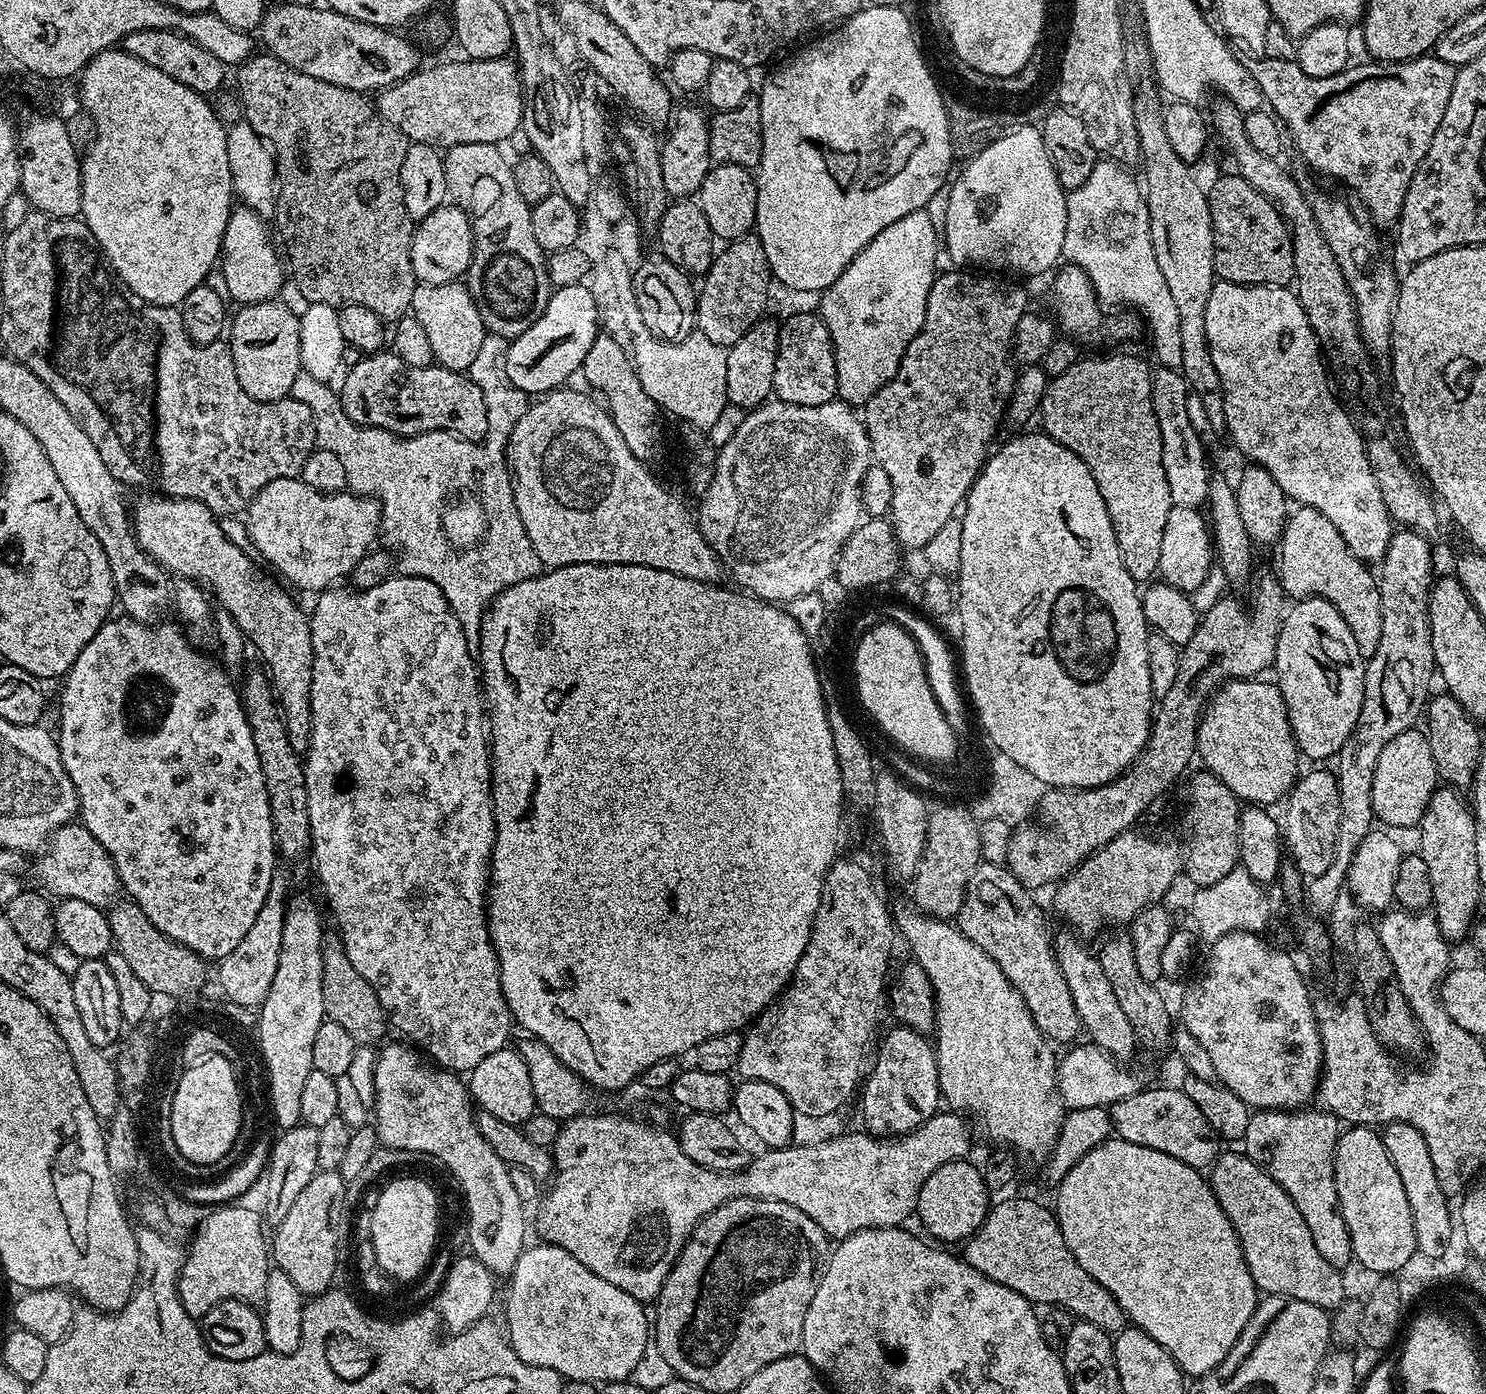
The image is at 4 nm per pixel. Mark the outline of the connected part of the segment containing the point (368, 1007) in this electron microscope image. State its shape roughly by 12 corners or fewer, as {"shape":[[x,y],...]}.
{"shape":[[339,935],[325,939],[322,1006],[357,1046],[384,1036],[374,986]]}

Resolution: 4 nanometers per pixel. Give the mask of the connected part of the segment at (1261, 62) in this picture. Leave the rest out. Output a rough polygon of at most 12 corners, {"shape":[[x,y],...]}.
{"shape":[[1249,59],[1309,166],[1400,218],[1457,69]]}

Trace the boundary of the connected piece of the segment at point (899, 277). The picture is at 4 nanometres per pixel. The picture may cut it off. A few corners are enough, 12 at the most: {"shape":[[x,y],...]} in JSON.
{"shape":[[931,211],[898,218],[819,297],[838,396],[867,404],[924,325]]}

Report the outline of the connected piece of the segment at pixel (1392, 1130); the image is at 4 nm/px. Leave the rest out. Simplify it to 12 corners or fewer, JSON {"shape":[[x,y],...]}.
{"shape":[[1407,1120],[1382,1128],[1402,1178],[1416,1250],[1443,1261],[1454,1212],[1426,1138]]}

